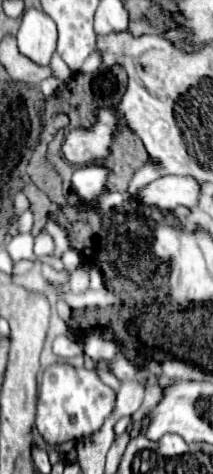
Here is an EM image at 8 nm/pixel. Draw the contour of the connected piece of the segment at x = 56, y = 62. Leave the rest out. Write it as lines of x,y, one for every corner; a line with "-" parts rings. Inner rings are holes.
55,53
51,59
50,67
52,69
52,74
62,80
68,81
71,75
71,70
67,67
66,63

